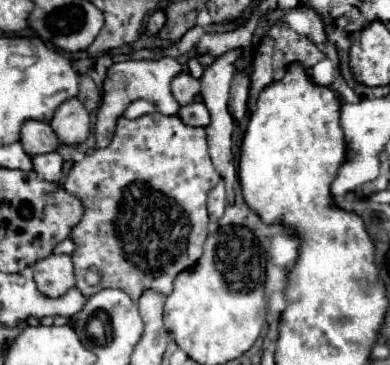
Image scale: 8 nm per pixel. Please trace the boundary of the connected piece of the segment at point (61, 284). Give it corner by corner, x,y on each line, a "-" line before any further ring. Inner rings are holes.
48,256
34,264
34,282
38,290
50,298
58,298
74,288
74,272
70,256

